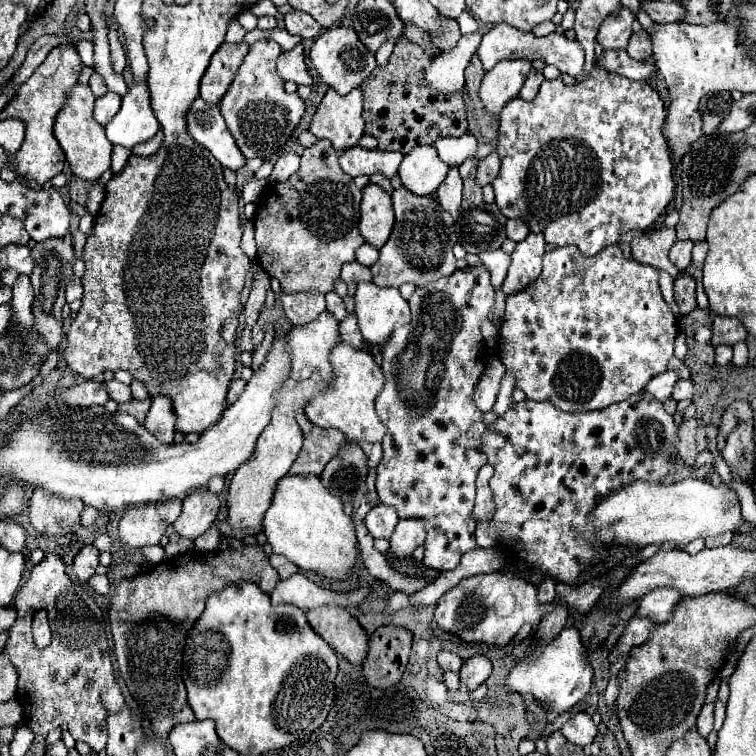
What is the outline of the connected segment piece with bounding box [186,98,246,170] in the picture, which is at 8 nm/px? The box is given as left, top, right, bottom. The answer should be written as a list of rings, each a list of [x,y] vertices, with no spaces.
[[[196,98],[186,114],[186,126],[194,142],[208,148],[224,168],[238,170],[246,164],[242,152],[238,152],[238,146],[226,128],[218,106]]]

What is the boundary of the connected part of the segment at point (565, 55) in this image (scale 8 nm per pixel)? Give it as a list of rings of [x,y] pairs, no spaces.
[[[496,24],[492,26],[492,30],[488,30],[484,36],[482,36],[482,42],[480,42],[480,48],[478,48],[478,56],[484,64],[484,70],[490,70],[496,62],[500,60],[542,60],[546,64],[554,64],[560,72],[564,74],[570,74],[570,76],[578,76],[584,68],[584,50],[578,42],[574,40],[568,40],[562,32],[552,32],[548,36],[534,36],[532,32],[520,32],[516,28],[512,28],[510,24]]]

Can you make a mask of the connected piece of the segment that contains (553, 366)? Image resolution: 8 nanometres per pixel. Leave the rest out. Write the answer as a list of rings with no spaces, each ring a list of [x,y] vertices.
[[[618,244],[604,248],[602,252],[598,252],[598,256],[582,256],[578,252],[578,248],[574,248],[574,246],[562,246],[562,248],[554,248],[552,252],[546,252],[544,254],[544,268],[542,268],[542,274],[538,276],[538,280],[534,284],[530,284],[530,288],[506,298],[506,310],[504,310],[504,318],[502,318],[502,326],[500,326],[498,346],[500,346],[500,360],[516,376],[516,388],[520,388],[526,394],[526,398],[540,400],[540,402],[550,400],[556,408],[560,408],[564,412],[602,410],[614,402],[626,400],[626,396],[630,396],[630,394],[642,392],[644,386],[656,374],[660,374],[668,368],[668,360],[674,356],[674,338],[678,334],[676,318],[660,294],[658,276],[660,276],[660,270],[656,270],[654,266],[640,264],[632,258],[626,258]]]

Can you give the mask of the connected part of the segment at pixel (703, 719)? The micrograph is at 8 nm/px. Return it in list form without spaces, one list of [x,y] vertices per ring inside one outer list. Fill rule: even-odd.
[[[716,700],[704,704],[702,712],[698,714],[698,732],[700,732],[700,736],[704,736],[704,738],[712,732],[712,722],[714,722],[714,702],[716,702]]]

